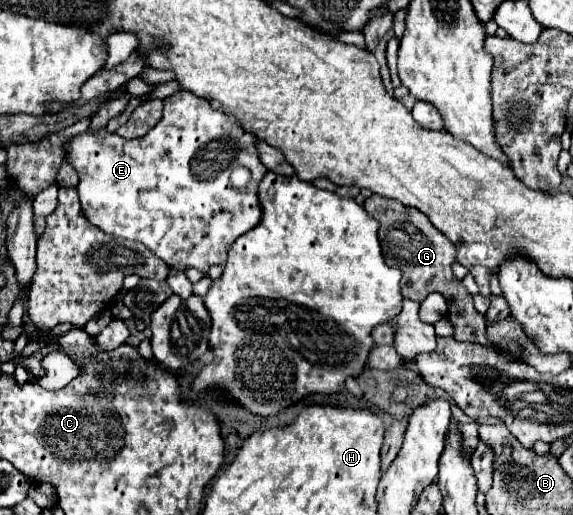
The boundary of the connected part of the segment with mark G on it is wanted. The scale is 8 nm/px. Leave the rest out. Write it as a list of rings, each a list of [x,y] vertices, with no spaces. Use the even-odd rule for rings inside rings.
[[[376,194],[366,198],[364,208],[370,216],[374,216],[380,222],[378,236],[380,236],[382,254],[384,254],[386,262],[390,266],[400,266],[404,270],[402,296],[410,298],[414,302],[422,302],[428,294],[440,292],[446,298],[446,304],[448,304],[446,318],[454,326],[452,338],[482,344],[482,346],[488,346],[488,348],[500,352],[486,338],[486,322],[484,322],[484,316],[476,312],[474,302],[472,302],[472,294],[452,274],[452,264],[456,262],[454,244],[446,236],[442,236],[440,230],[434,228],[434,224],[428,220],[428,216],[424,216],[420,210],[406,208],[396,200],[382,198],[382,196],[376,196]]]

